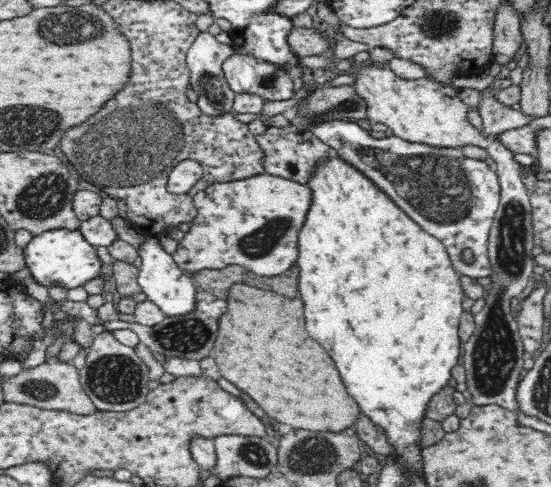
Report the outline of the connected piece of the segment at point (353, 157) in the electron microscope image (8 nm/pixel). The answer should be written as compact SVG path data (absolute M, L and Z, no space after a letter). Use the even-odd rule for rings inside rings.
M330 121L317 124L310 130L320 141L326 143L336 154L352 164L354 168L364 172L384 193L394 200L394 203L405 211L423 231L440 240L449 253L453 268L460 274L474 278L490 277L490 262L488 259L489 233L499 207L500 184L497 172L478 159L468 159L460 148L431 147L424 143L411 143L406 139L392 136L374 138L369 129L359 127L349 121ZM472 249L474 263L467 265L462 262L462 251Z

